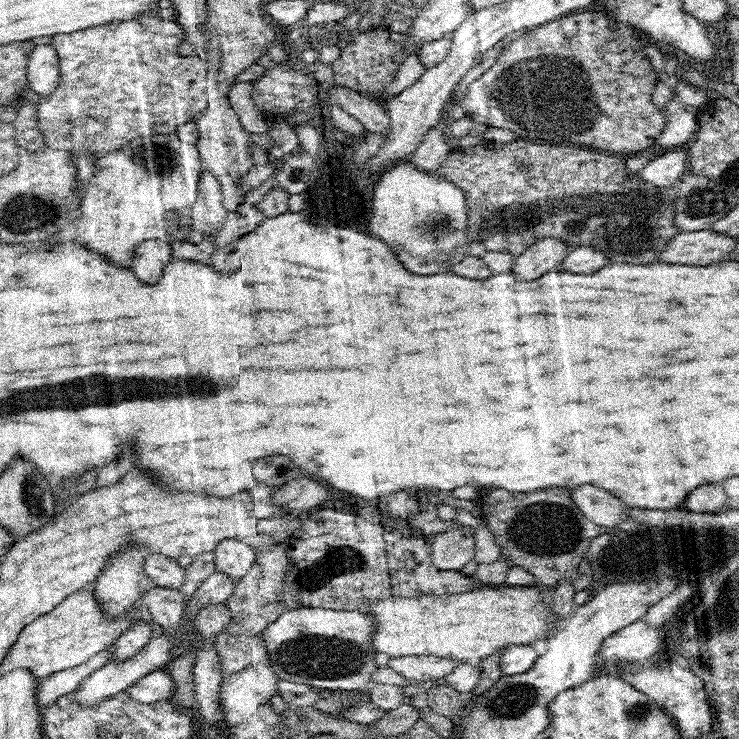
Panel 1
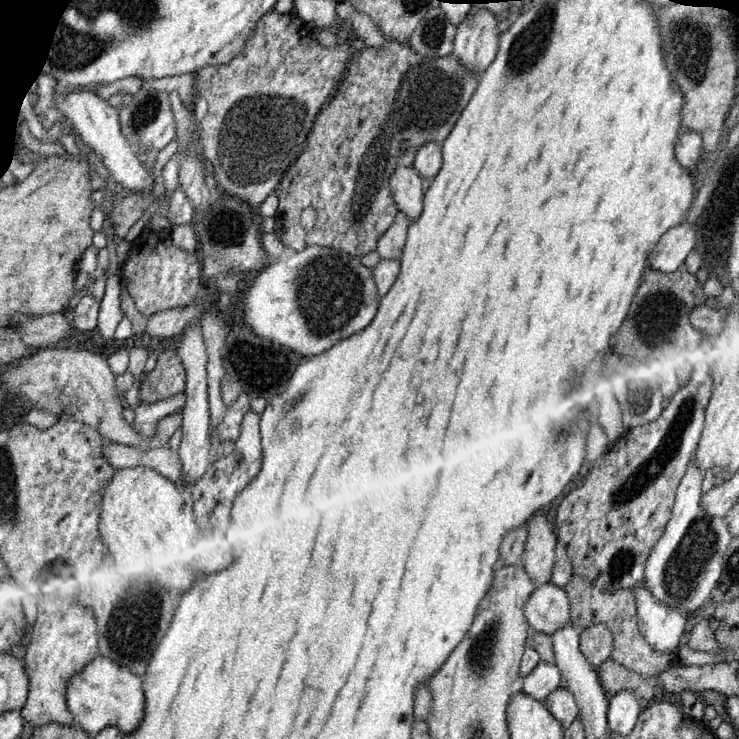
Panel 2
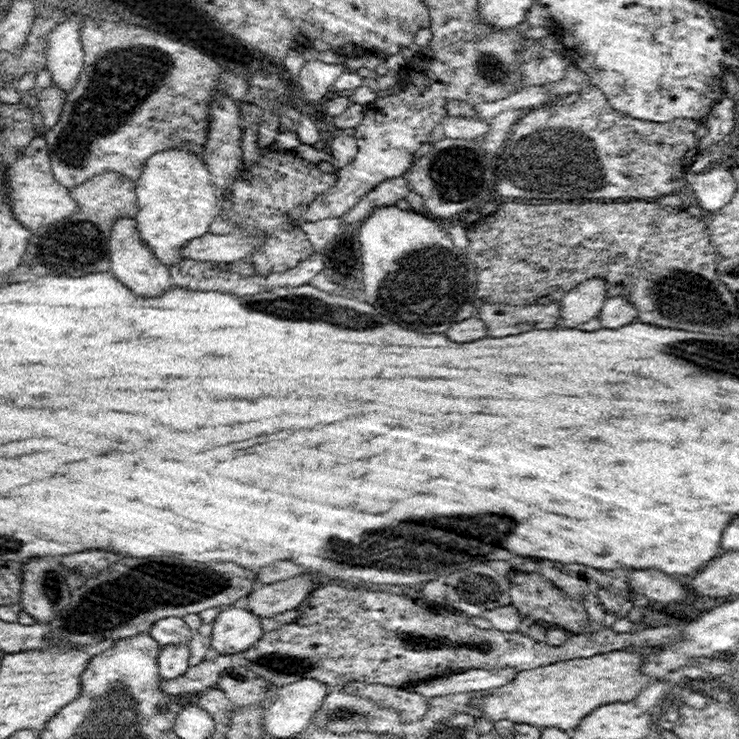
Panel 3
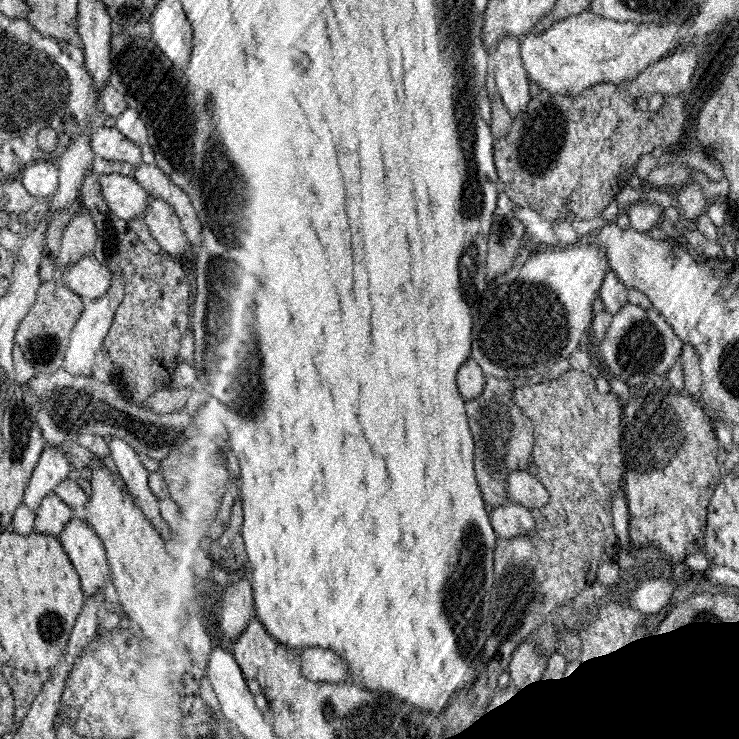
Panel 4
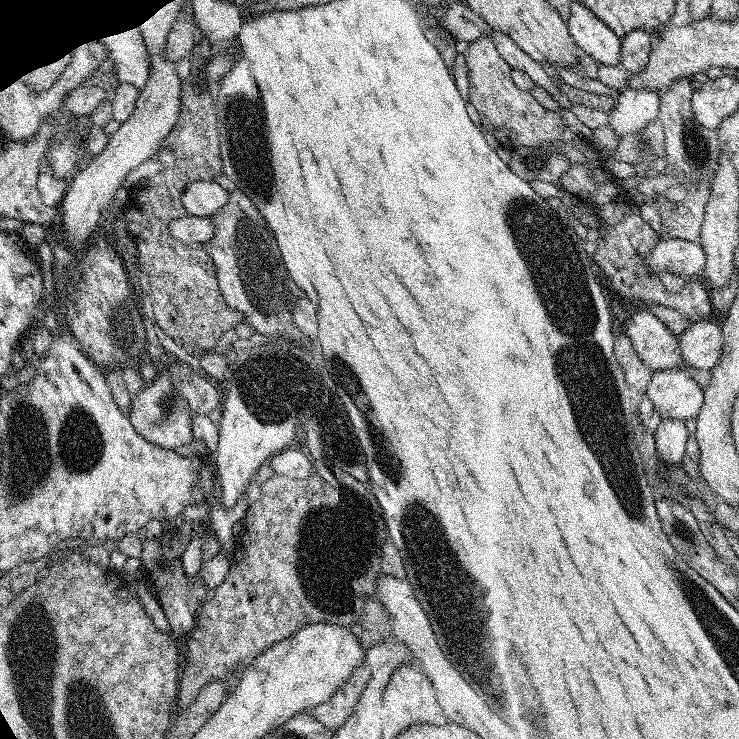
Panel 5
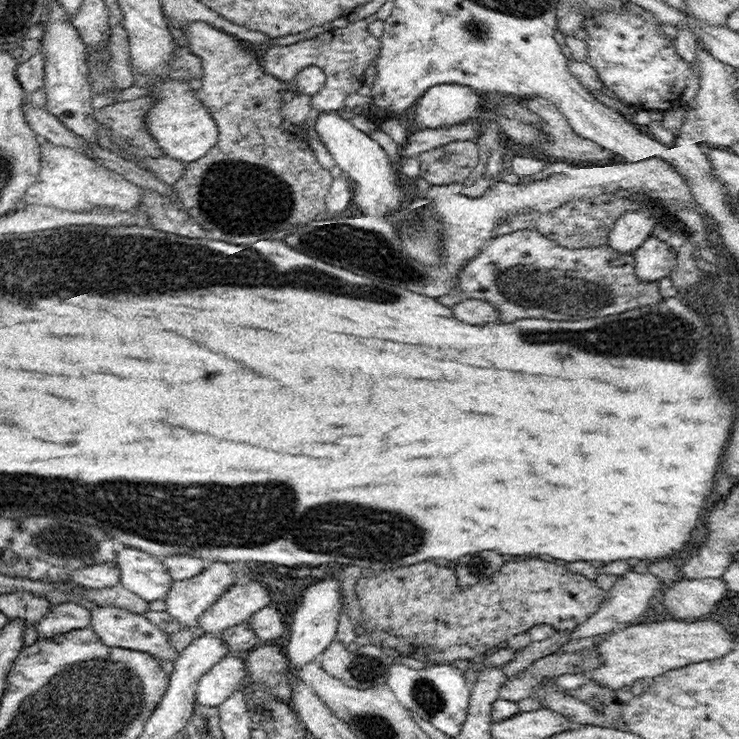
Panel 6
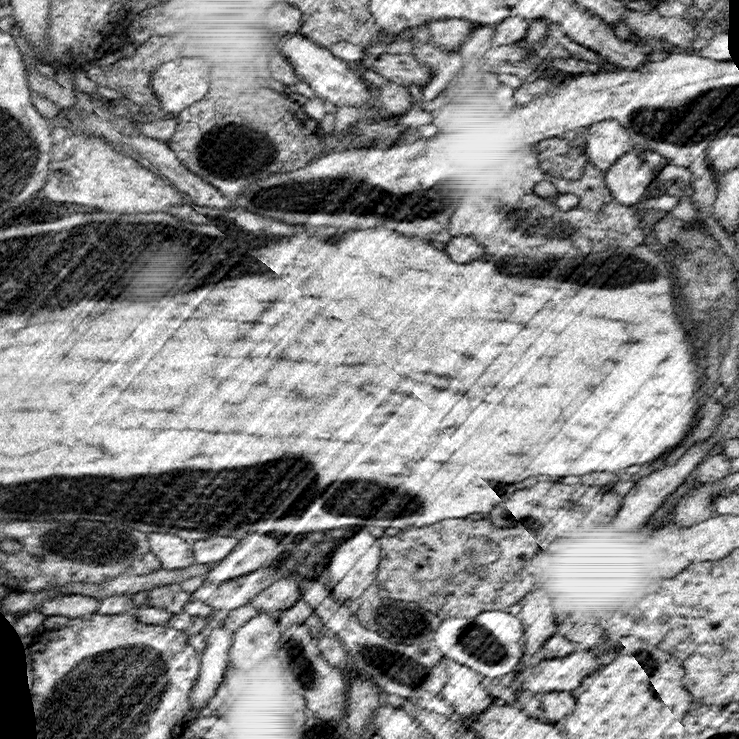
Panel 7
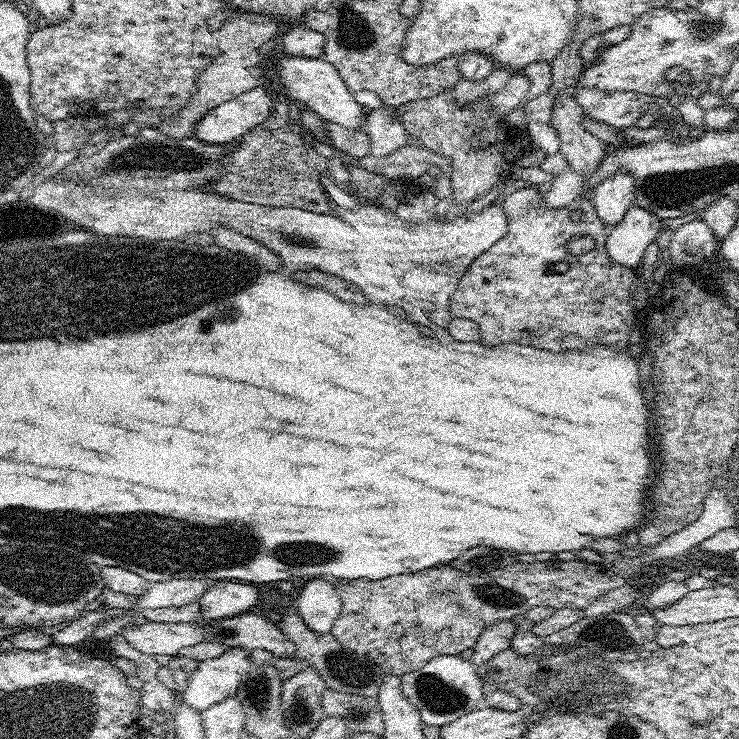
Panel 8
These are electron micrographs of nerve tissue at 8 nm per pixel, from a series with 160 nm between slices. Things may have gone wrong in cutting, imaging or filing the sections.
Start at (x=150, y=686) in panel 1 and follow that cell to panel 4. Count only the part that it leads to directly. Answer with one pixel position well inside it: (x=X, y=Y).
(x=40, y=180)

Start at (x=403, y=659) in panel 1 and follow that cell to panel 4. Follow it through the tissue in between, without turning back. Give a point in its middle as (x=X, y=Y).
(x=87, y=338)

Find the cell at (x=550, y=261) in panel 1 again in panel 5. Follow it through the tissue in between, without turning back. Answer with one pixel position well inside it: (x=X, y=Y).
(x=187, y=228)

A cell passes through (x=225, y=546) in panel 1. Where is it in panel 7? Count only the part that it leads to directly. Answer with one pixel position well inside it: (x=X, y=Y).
(x=216, y=659)

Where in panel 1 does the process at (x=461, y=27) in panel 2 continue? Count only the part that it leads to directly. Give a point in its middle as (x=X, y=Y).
(x=707, y=247)

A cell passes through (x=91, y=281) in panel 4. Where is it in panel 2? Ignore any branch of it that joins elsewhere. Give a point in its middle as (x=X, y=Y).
(x=663, y=626)

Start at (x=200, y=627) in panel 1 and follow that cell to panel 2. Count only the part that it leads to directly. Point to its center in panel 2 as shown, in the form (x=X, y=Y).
(x=596, y=641)

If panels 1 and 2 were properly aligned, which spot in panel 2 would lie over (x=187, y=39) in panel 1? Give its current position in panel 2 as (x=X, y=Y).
(x=32, y=428)

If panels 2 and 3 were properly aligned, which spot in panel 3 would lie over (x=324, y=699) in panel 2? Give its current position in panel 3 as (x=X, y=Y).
(x=67, y=455)

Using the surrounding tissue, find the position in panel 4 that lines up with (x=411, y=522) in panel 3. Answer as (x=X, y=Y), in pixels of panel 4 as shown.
(x=261, y=349)

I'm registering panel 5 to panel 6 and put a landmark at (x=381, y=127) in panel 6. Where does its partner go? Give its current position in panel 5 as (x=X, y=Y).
(x=201, y=462)

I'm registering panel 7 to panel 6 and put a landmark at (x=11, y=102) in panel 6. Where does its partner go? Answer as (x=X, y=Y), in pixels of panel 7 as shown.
(x=13, y=92)

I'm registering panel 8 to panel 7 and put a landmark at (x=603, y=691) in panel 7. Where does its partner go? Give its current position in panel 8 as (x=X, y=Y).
(x=554, y=738)

